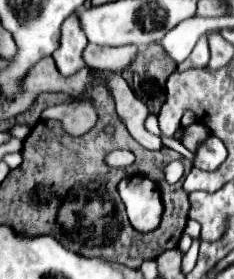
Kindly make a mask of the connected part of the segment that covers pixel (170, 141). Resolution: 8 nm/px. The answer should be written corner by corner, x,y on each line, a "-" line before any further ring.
161,136
161,140
164,146
171,148
178,153
180,153
183,157
189,159
191,162
194,159
194,153
188,151
178,140
175,138
169,138
165,136

